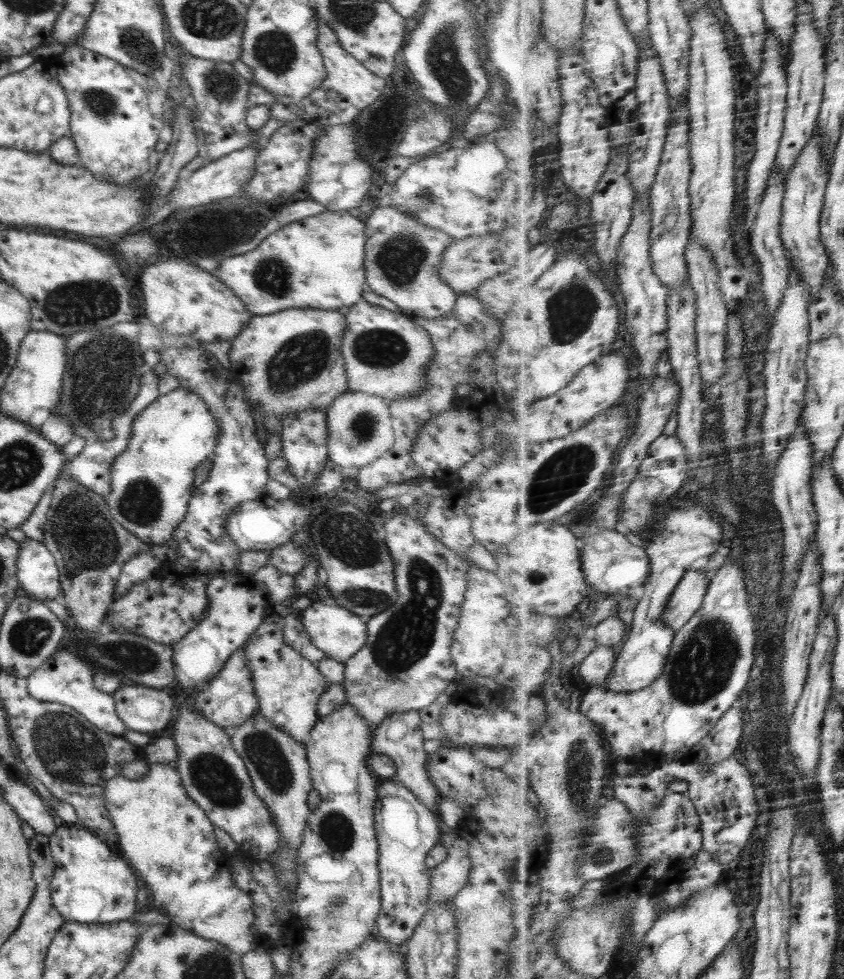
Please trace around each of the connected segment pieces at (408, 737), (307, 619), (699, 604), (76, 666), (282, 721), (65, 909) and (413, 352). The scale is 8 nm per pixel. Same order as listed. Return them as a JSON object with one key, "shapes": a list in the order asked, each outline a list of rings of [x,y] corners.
{"shapes":[[[[419,711],[394,712],[380,723],[378,729],[373,731],[371,750],[374,753],[389,756],[396,769],[392,776],[393,780],[401,782],[421,800],[426,808],[439,815],[441,798],[425,769],[427,753],[423,747],[424,740]]],[[[320,601],[312,602],[304,610],[297,612],[303,622],[312,644],[315,644],[325,656],[332,660],[345,662],[364,646],[367,639],[366,620],[336,604],[328,605]]],[[[697,570],[688,572],[667,608],[664,618],[667,624],[676,629],[676,632],[682,630],[703,607],[710,587],[704,573]]],[[[62,646],[56,649],[56,652],[47,658],[40,666],[37,667],[30,676],[26,677],[28,694],[33,696],[36,702],[60,703],[79,712],[83,718],[86,718],[95,728],[103,730],[107,734],[123,736],[128,730],[124,722],[119,718],[115,709],[113,695],[102,692],[94,686],[93,674],[96,670],[81,655],[68,646]]],[[[264,619],[244,644],[243,651],[259,702],[259,714],[264,715],[269,724],[276,725],[276,729],[287,732],[305,745],[310,731],[318,721],[317,702],[326,690],[328,682],[325,676],[320,674],[317,665],[285,643],[280,623]]],[[[60,823],[49,836],[49,847],[52,860],[55,862],[54,872],[49,884],[53,905],[66,921],[76,923],[114,923],[128,920],[136,914],[136,873],[122,854],[110,849],[109,842],[102,841],[98,833],[84,826],[72,826]]],[[[360,300],[344,311],[346,328],[340,338],[347,388],[390,402],[417,395],[426,385],[425,370],[435,355],[429,332],[400,311]]]]}

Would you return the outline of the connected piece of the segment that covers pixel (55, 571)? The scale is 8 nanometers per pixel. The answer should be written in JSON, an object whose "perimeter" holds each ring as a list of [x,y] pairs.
{"perimeter":[[[31,538],[19,543],[16,580],[20,593],[42,602],[62,596],[59,568],[46,545]]]}

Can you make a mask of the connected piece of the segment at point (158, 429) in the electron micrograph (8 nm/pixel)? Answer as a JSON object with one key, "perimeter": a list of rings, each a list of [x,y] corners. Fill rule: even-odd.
{"perimeter":[[[182,387],[160,394],[133,420],[128,448],[116,456],[112,464],[112,491],[105,496],[112,518],[146,543],[164,545],[173,540],[174,531],[182,523],[188,511],[188,501],[195,490],[195,469],[213,456],[219,434],[219,424],[201,396]]]}

